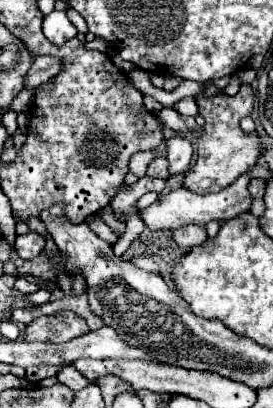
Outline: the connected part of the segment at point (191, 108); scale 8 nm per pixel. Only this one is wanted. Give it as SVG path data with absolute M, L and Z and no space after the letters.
M183 98L183 100L179 100L179 102L173 106L173 110L177 110L181 116L193 116L193 118L199 114L197 104L195 104L193 98Z

